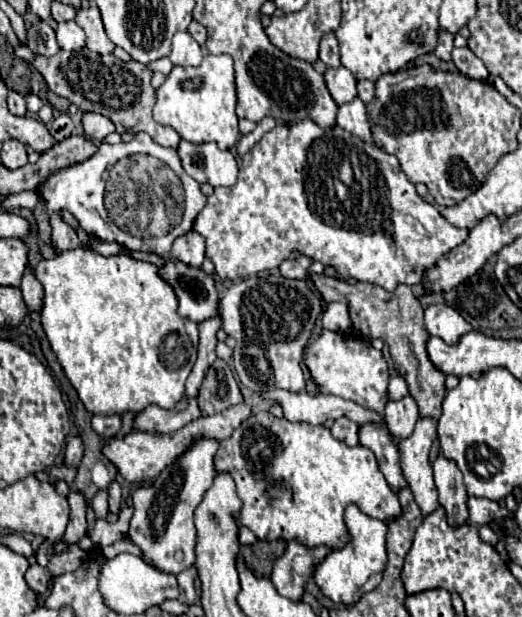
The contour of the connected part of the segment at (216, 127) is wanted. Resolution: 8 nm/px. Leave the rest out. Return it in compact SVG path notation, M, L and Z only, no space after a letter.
M206 54L202 64L196 68L174 66L156 94L158 102L154 106L154 120L162 126L174 128L184 140L194 144L216 142L222 150L228 150L240 138L234 66L228 54Z

